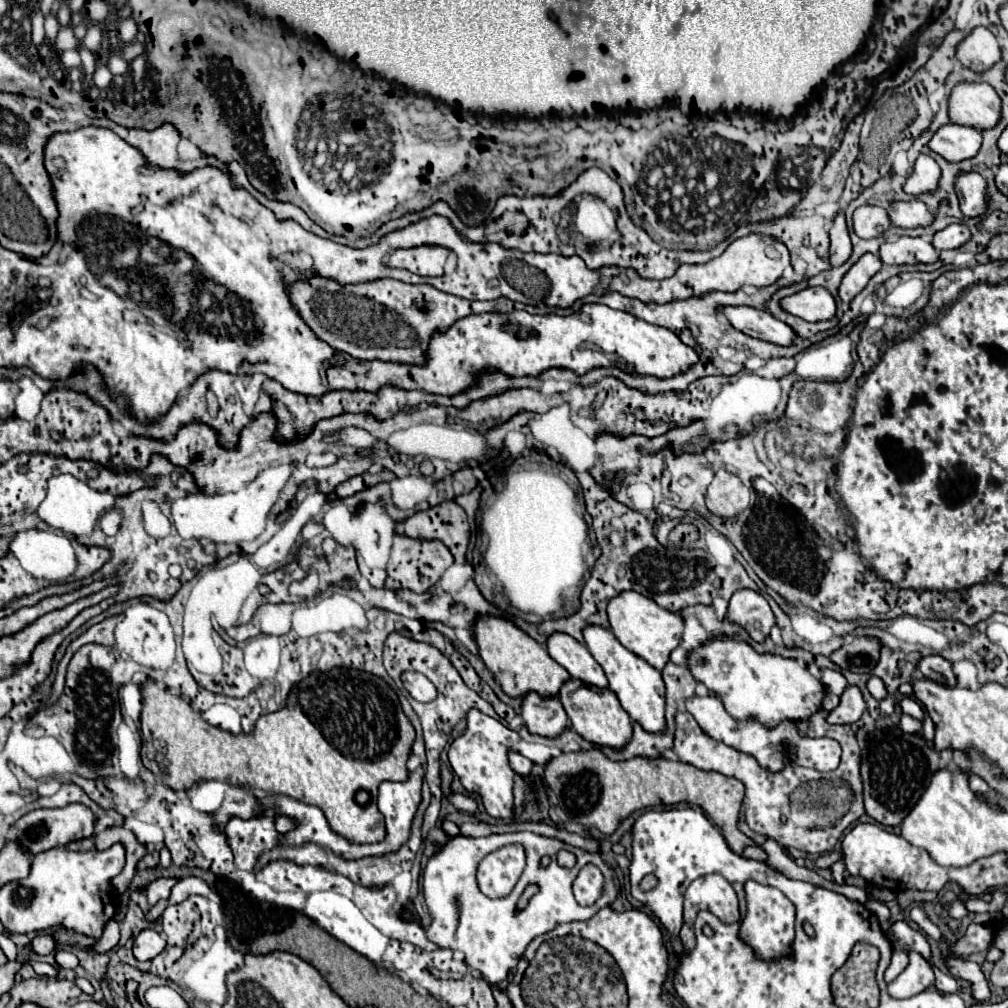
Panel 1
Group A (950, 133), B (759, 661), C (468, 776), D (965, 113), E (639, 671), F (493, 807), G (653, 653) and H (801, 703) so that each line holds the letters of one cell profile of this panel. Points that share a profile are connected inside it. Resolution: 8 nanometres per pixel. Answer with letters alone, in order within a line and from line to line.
A
B H
C F
D
E
G

